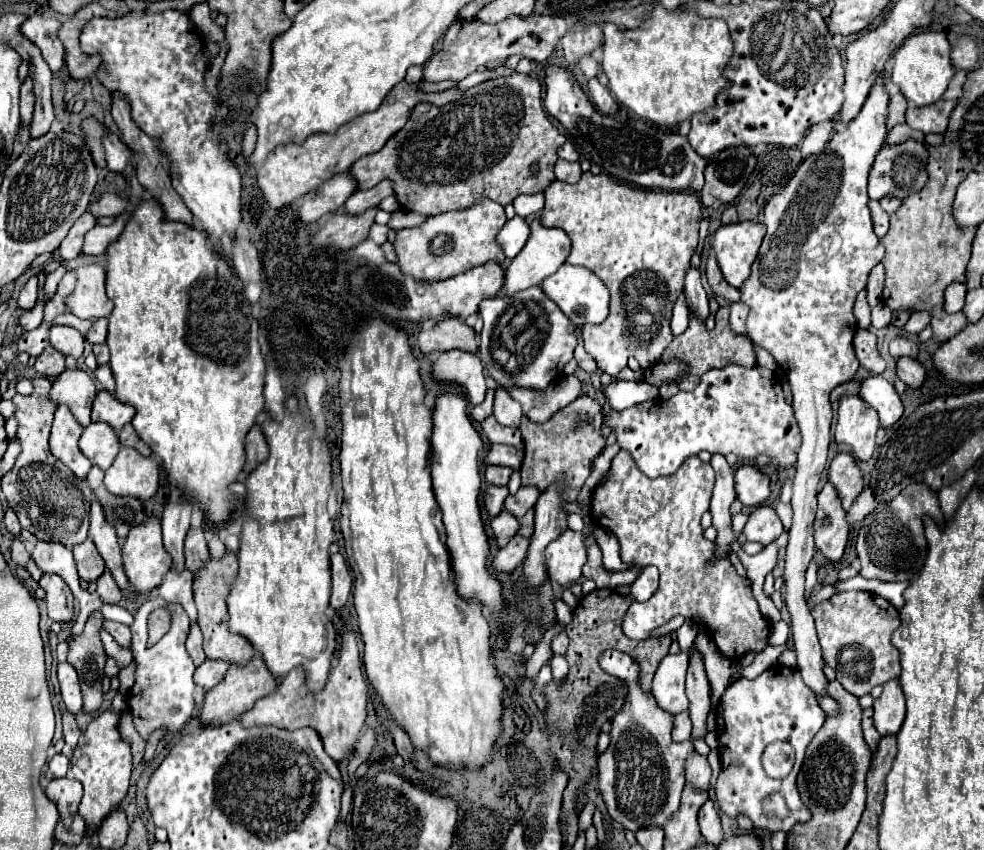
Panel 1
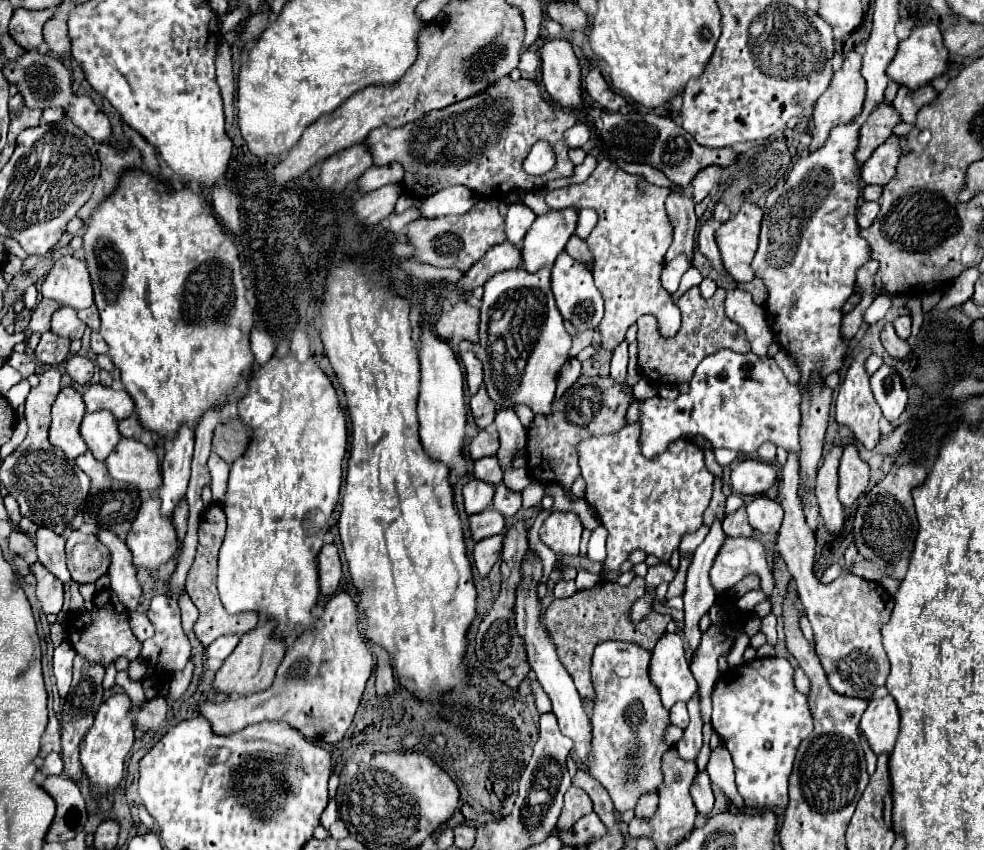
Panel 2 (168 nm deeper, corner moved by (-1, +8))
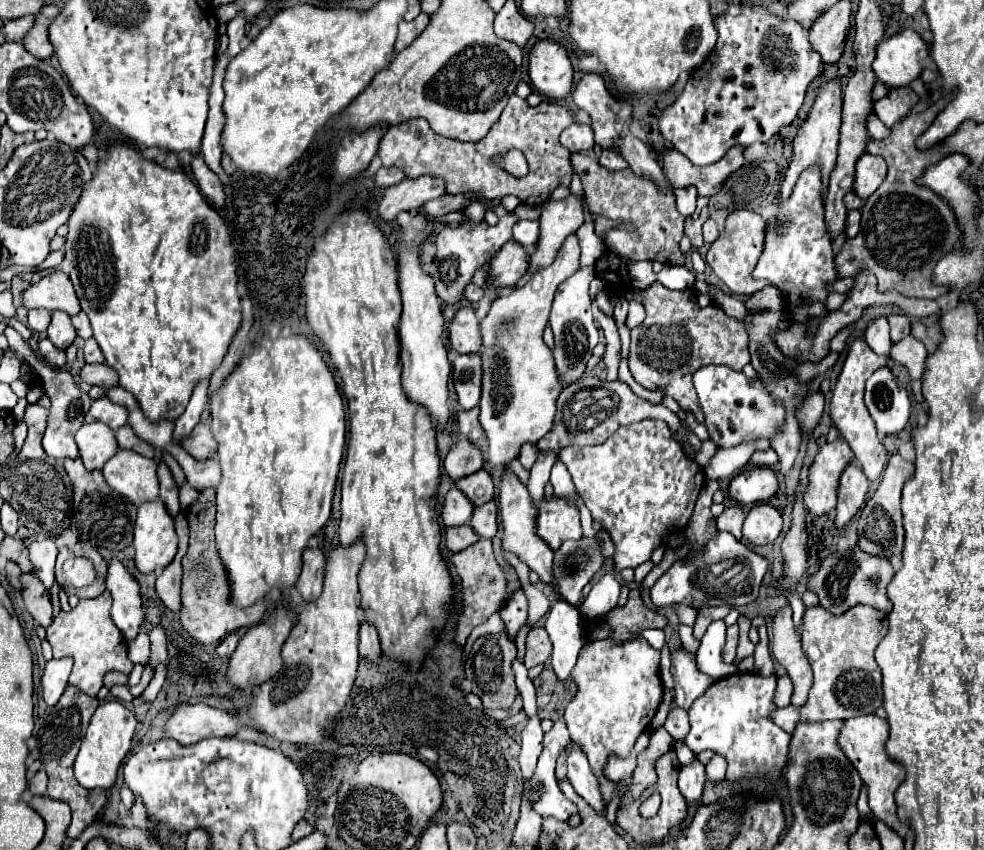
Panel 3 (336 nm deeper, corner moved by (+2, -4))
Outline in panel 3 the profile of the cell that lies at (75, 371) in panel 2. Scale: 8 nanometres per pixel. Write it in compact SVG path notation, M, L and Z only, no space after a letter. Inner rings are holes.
M85 365L79 371L79 379L89 385L99 385L103 389L117 385L117 373L107 365Z

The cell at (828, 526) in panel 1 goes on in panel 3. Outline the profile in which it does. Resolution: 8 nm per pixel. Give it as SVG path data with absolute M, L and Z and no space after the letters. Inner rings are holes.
M843 439L827 443L819 449L811 469L809 469L809 485L805 491L805 507L809 513L821 517L835 509L837 503L837 485L839 475L843 473L845 465L853 459L849 445Z

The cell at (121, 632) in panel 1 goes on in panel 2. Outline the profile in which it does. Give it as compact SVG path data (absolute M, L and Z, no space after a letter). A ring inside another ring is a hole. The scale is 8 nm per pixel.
M102 589L94 595L94 609L90 611L90 623L80 631L72 647L80 657L84 657L90 663L98 663L104 669L112 665L118 657L126 657L130 661L138 659L142 643L138 643L136 637L132 635L132 629L128 623L128 611L116 599L116 593L112 589Z

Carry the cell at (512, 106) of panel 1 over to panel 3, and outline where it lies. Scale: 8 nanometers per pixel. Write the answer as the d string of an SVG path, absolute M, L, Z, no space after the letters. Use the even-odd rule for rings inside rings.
M513 93L499 121L477 143L439 137L427 121L415 119L389 127L385 131L385 139L381 137L379 143L379 157L383 161L383 167L403 169L405 177L409 179L415 179L419 175L441 177L445 181L445 191L451 195L475 193L487 197L489 201L497 201L505 195L515 195L521 199L521 203L543 205L557 187L569 187L571 183L571 153L563 149L563 145L559 145L559 133L573 121L573 115L559 103L543 101L537 107L531 107L525 99ZM511 149L519 149L527 157L529 173L525 177L515 179L495 163L495 157L501 157Z

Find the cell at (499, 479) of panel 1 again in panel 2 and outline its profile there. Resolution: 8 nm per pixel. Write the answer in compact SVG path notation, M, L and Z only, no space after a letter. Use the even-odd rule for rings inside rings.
M482 457L474 463L474 477L490 483L490 485L498 485L502 481L502 469L498 465L496 457Z

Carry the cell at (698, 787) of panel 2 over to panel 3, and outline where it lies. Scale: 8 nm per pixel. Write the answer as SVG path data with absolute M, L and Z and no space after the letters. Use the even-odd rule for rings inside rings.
M695 759L691 765L681 767L679 773L679 791L687 803L699 803L705 785L705 767Z

